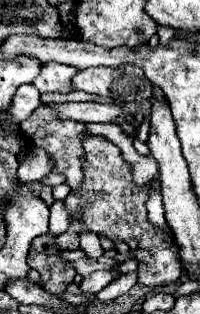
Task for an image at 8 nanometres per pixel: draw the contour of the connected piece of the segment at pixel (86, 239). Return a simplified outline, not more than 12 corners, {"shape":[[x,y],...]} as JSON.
{"shape":[[82,233],[80,249],[98,259],[104,255],[96,233]]}

